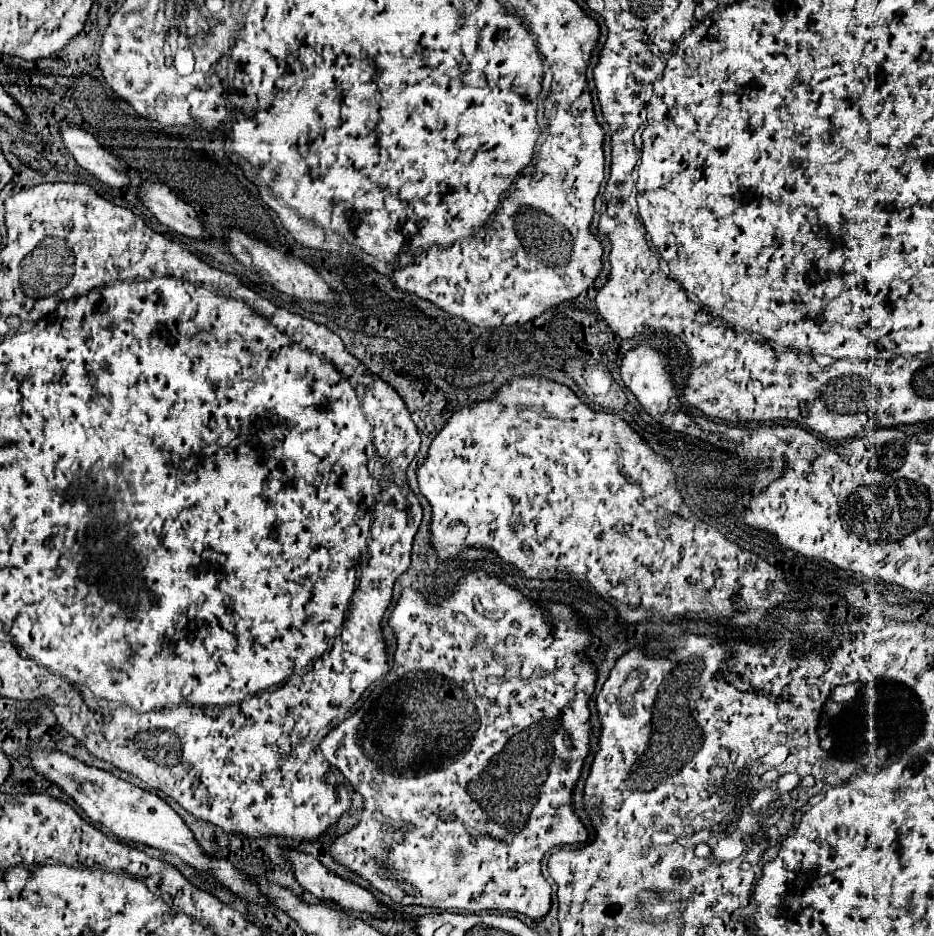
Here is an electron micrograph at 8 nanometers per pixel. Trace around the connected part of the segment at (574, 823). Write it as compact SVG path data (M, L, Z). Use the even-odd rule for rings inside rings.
M472 571L464 575L462 583L456 585L454 591L436 607L428 605L424 595L420 595L418 591L404 589L388 619L388 625L396 637L396 653L390 673L376 683L374 691L366 697L364 705L352 717L344 719L336 729L326 735L326 739L320 741L320 749L328 763L338 767L342 775L354 785L354 789L360 791L364 797L364 813L360 823L346 835L338 837L332 845L334 859L350 867L354 873L370 881L378 891L390 895L392 901L400 905L424 905L444 911L457 909L476 914L516 911L532 919L544 917L550 909L552 889L546 879L540 879L542 855L554 845L584 843L588 839L584 825L572 811L570 797L572 787L580 777L582 763L588 755L588 699L594 693L596 669L588 663L588 659L584 659L582 651L590 643L590 631L576 621L576 615L570 607L538 607L536 603L528 601L520 591L512 589L510 585L504 585L500 579L490 579L484 571ZM426 761L440 761L442 765L426 769Z

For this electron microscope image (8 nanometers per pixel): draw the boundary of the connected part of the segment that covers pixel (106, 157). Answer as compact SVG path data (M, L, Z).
M64 119L58 121L58 129L64 141L64 147L74 155L78 165L82 165L88 173L98 177L102 183L110 187L126 187L128 175L118 159L106 151L92 133L84 131L82 127L70 125Z

